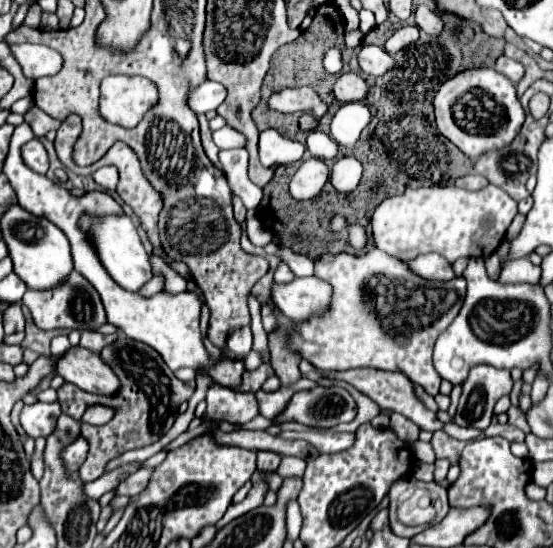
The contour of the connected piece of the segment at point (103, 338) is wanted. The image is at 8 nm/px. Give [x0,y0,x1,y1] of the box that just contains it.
[79,330,117,352]

